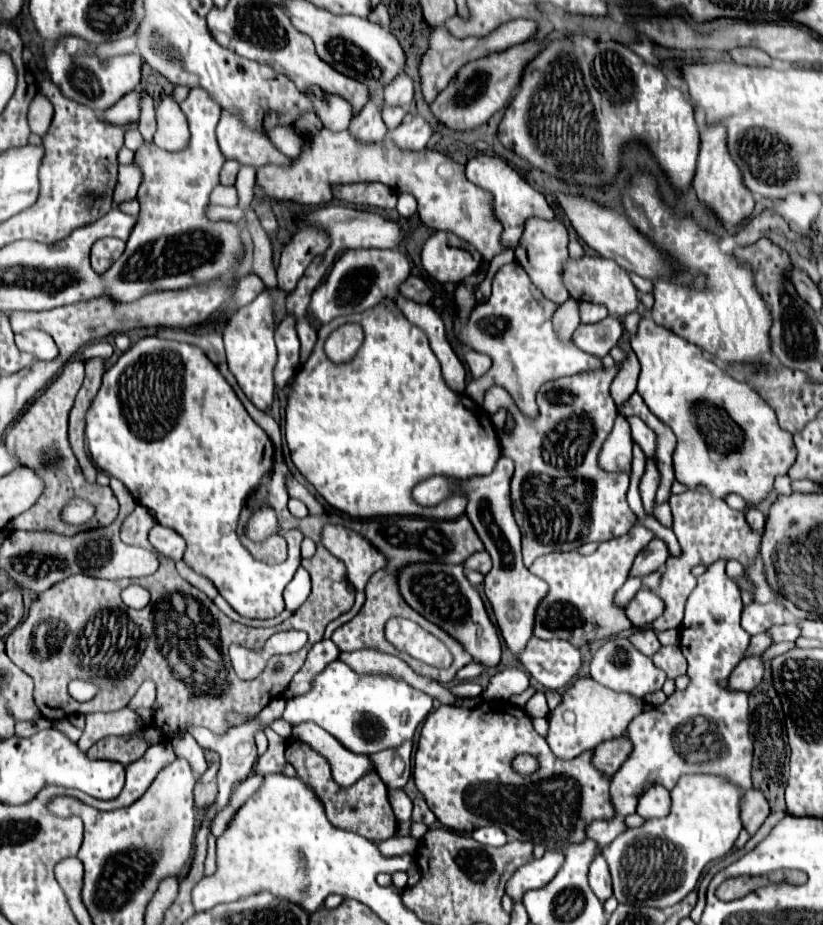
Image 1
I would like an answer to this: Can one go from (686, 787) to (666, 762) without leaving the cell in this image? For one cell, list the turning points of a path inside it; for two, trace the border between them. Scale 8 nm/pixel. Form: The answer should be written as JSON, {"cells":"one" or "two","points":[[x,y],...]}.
{"cells":"two","points":[[670,791],[677,785],[682,775],[696,773],[724,776],[731,782],[737,783],[737,786],[740,786],[744,791]]}

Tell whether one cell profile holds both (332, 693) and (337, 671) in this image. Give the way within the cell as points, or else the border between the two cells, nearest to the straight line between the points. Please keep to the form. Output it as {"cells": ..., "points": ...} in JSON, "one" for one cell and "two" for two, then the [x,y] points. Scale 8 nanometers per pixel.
{"cells":"one","points":[[342,683]]}

